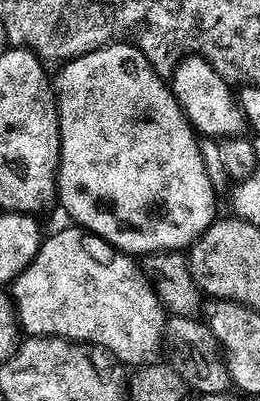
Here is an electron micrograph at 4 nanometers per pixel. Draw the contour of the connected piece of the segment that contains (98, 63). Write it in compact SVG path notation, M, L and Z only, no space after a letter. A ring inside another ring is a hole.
M118 41L107 47L89 51L85 55L76 55L68 60L65 67L55 75L55 94L57 97L57 116L59 117L59 137L61 138L61 161L57 165L57 199L65 206L76 226L85 228L92 235L106 239L109 244L122 253L130 256L144 257L154 251L177 251L186 248L198 236L213 224L218 214L217 201L213 197L211 172L204 165L200 155L200 147L195 131L182 113L177 99L174 97L170 84L149 63L148 54L142 48L131 43Z

